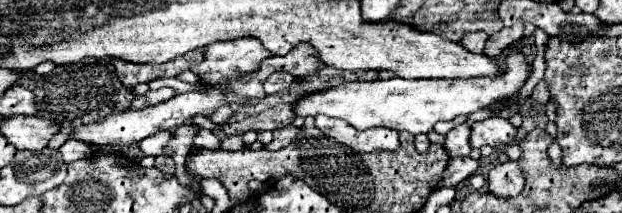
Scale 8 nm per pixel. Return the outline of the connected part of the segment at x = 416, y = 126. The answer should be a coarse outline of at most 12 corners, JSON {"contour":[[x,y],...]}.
{"contour":[[531,70],[497,78],[347,82],[299,98],[297,116],[357,130],[429,132],[509,100]]}

